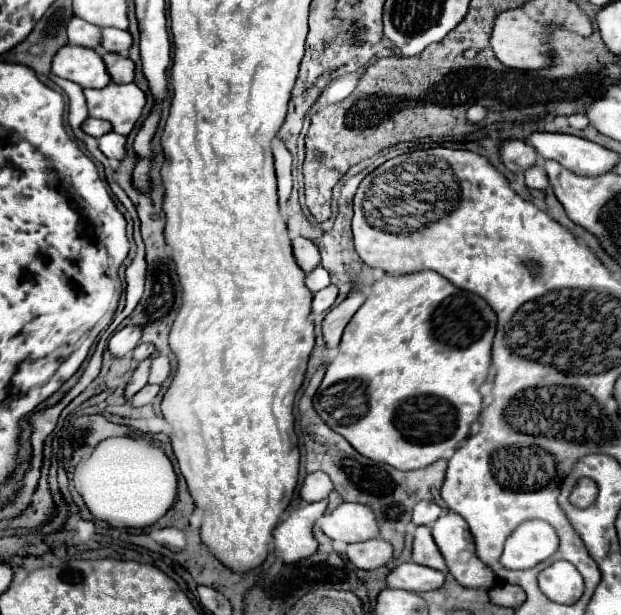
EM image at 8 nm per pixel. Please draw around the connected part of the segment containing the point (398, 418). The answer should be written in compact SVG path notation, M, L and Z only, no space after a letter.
M434 271L412 273L412 275L402 275L402 277L384 275L380 281L376 281L372 285L368 299L364 301L364 305L354 313L354 317L346 325L340 347L338 347L338 355L328 363L326 375L314 395L314 409L332 431L340 433L360 455L364 455L372 461L388 463L400 471L414 471L414 469L428 467L440 459L446 459L447 470L450 457L472 436L468 436L468 431L469 434L472 434L470 426L478 426L478 431L481 428L479 419L483 410L483 400L480 385L486 381L488 369L491 367L492 341L496 335L496 323L498 323L496 313L490 309L490 305L482 297L454 287L448 279L444 279L442 275L438 275Z

